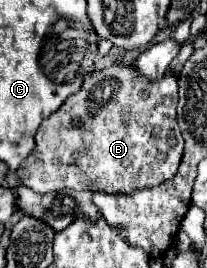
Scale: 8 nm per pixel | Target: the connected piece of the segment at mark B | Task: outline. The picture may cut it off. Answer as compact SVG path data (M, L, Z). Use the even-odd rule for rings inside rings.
M119 64L93 72L77 94L43 120L35 148L17 168L17 178L39 194L63 188L129 194L133 188L161 184L175 176L183 152L175 108L177 76L169 72L157 84L137 80L133 68Z

